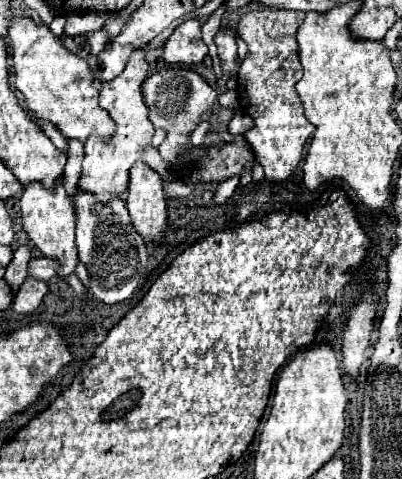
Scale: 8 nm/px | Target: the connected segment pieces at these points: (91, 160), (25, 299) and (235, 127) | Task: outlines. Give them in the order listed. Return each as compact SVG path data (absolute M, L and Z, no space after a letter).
M136 50L124 72L116 76L110 82L104 82L100 88L100 106L108 110L112 120L116 122L116 136L104 144L98 136L90 136L86 146L84 146L84 162L82 162L82 174L78 180L78 188L82 192L90 192L96 196L98 202L106 204L112 198L122 196L128 190L128 178L130 178L130 168L136 162L144 162L150 166L154 172L158 172L164 180L178 180L178 176L170 176L170 168L166 168L166 162L162 160L160 152L152 148L152 136L154 136L154 126L148 118L148 108L142 100L142 82L148 76L148 64L142 54L142 50Z
M26 278L18 296L14 298L14 312L18 314L32 314L40 304L42 304L42 298L44 294L48 292L48 286L46 282L42 280L32 280L32 278Z
M238 112L234 118L232 118L232 122L230 122L230 126L228 126L228 132L230 134L234 134L234 136L242 136L242 134L246 134L250 128L254 126L254 120L250 118L250 116L246 116L244 112Z

